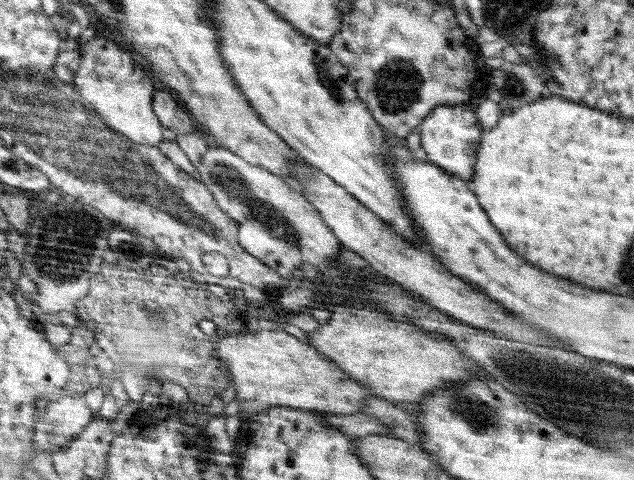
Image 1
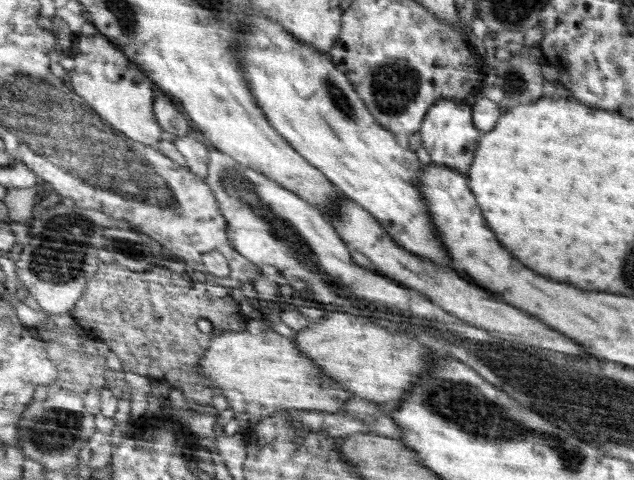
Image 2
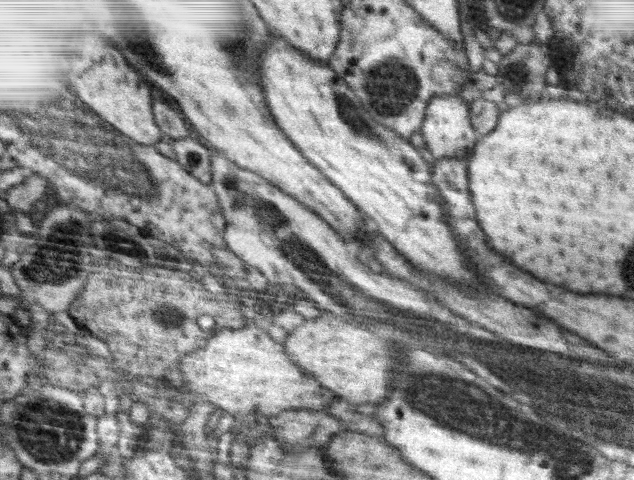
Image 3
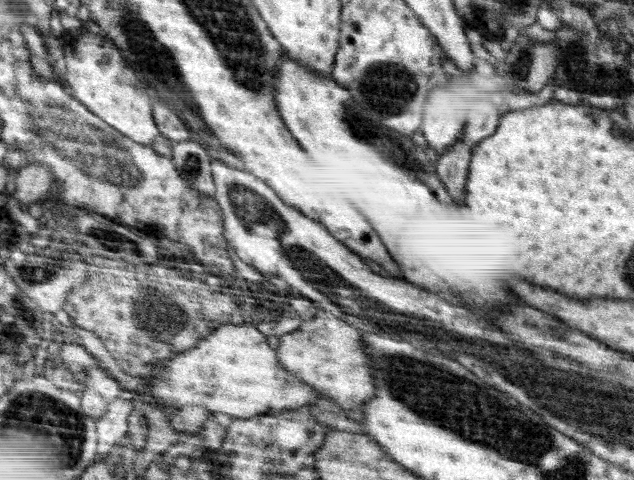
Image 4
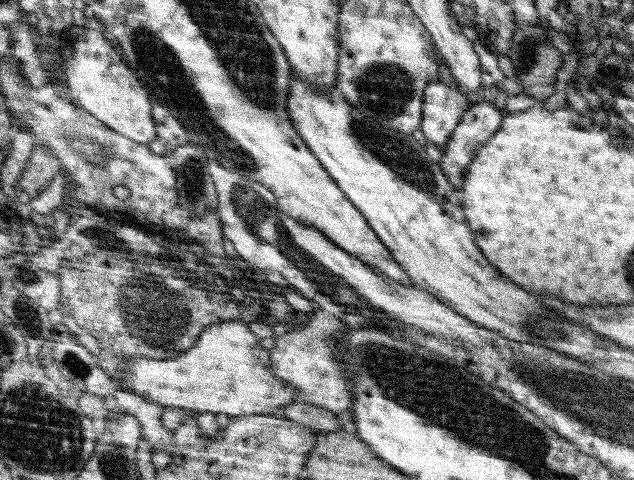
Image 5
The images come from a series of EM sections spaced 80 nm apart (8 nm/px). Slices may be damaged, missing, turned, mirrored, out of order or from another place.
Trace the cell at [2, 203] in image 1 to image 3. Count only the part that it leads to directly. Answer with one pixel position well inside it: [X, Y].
[22, 198]

